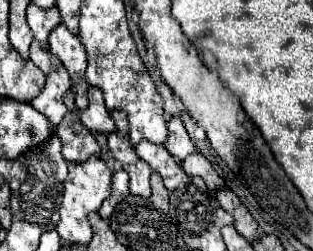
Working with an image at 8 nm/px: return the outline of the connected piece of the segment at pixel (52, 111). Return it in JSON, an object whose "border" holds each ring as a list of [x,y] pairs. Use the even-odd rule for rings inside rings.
{"border":[[[36,39],[30,45],[30,59],[44,71],[46,85],[38,97],[30,101],[30,105],[40,111],[54,127],[64,119],[66,105],[62,101],[66,89],[70,89],[70,77],[68,71],[64,71],[60,59],[52,55],[48,49],[44,49]]]}

